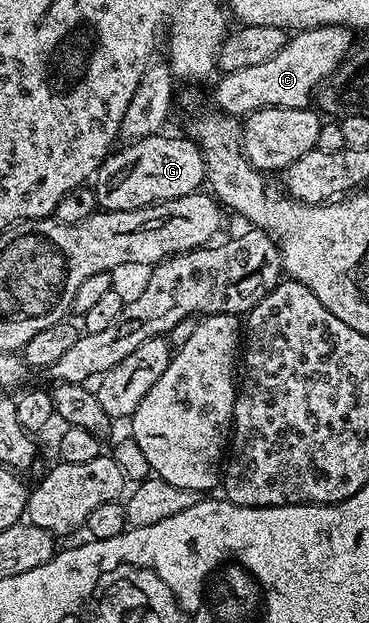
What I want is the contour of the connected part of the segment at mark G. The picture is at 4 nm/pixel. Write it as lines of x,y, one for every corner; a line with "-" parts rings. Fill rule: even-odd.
158,133
114,150
102,161
95,176
97,205
102,211
130,211
152,203
187,197
202,190
205,162
192,138
176,139

